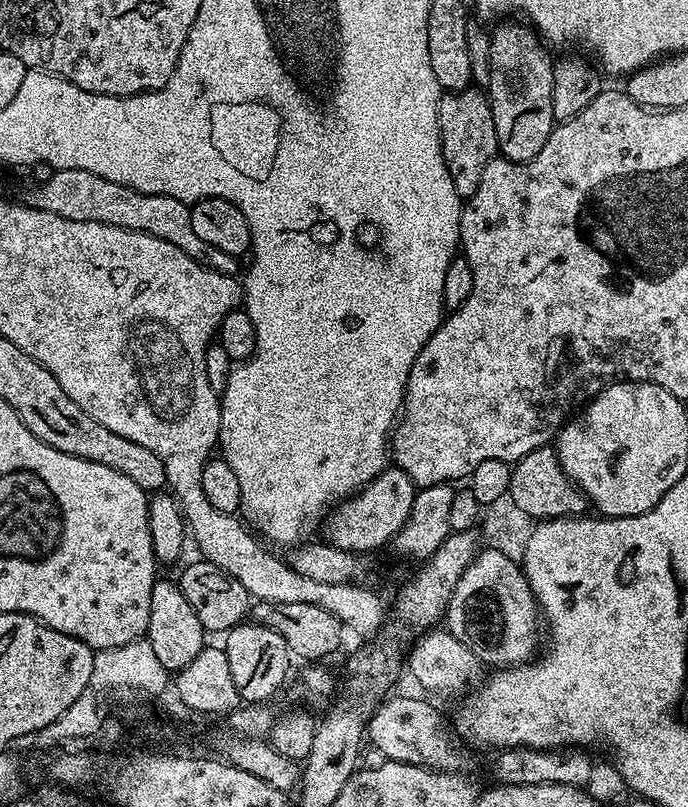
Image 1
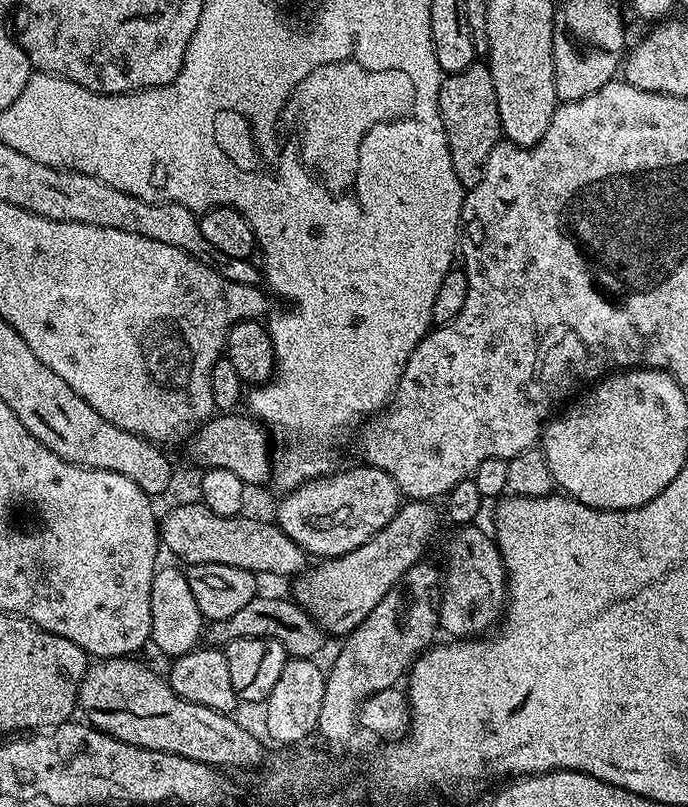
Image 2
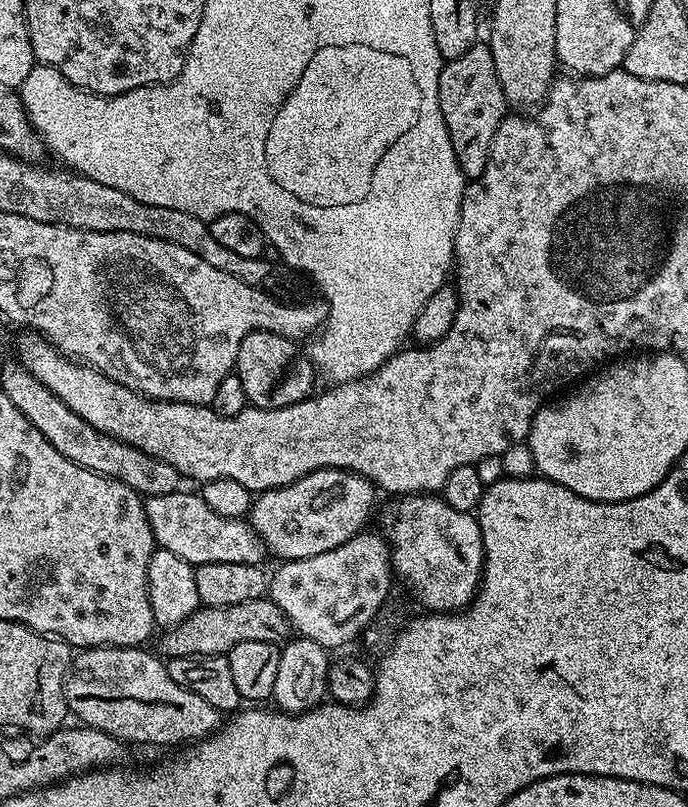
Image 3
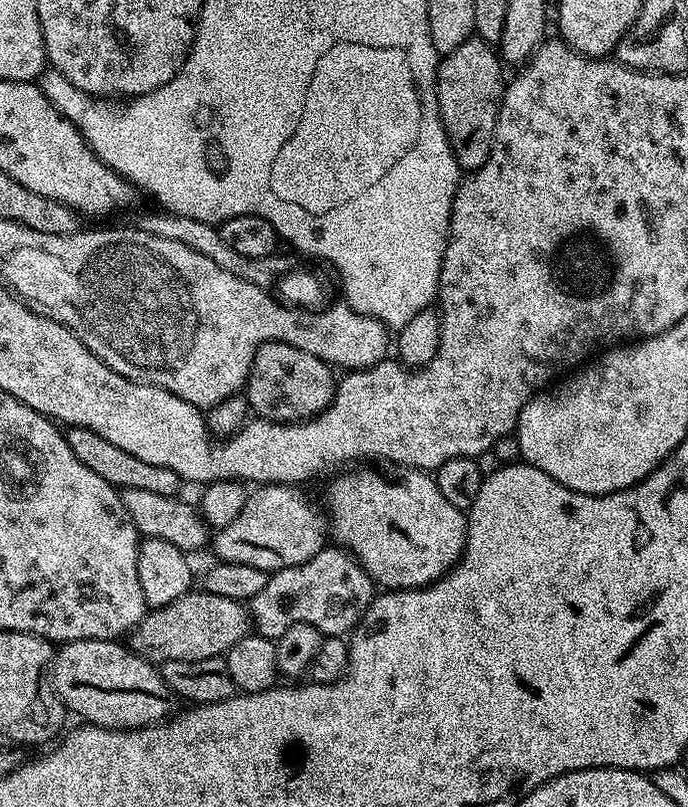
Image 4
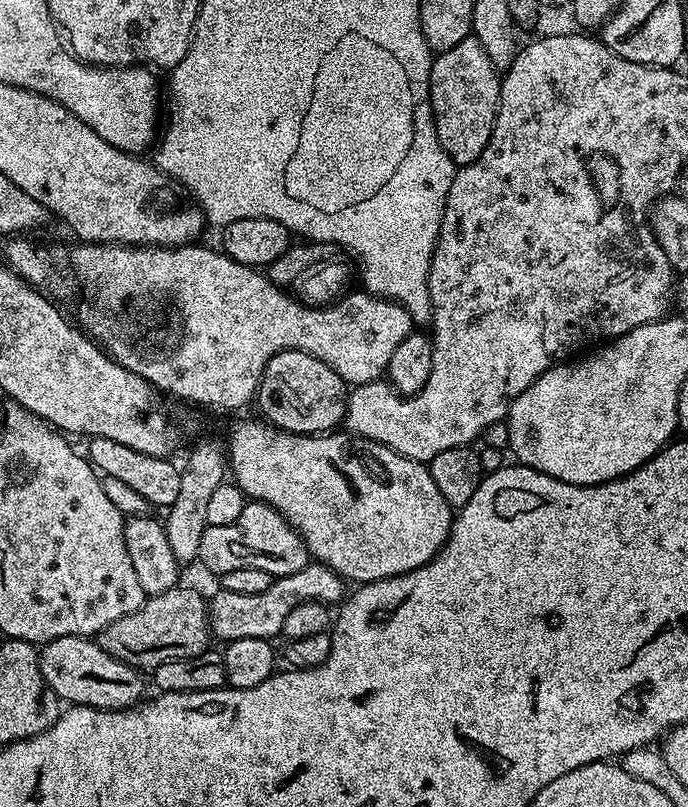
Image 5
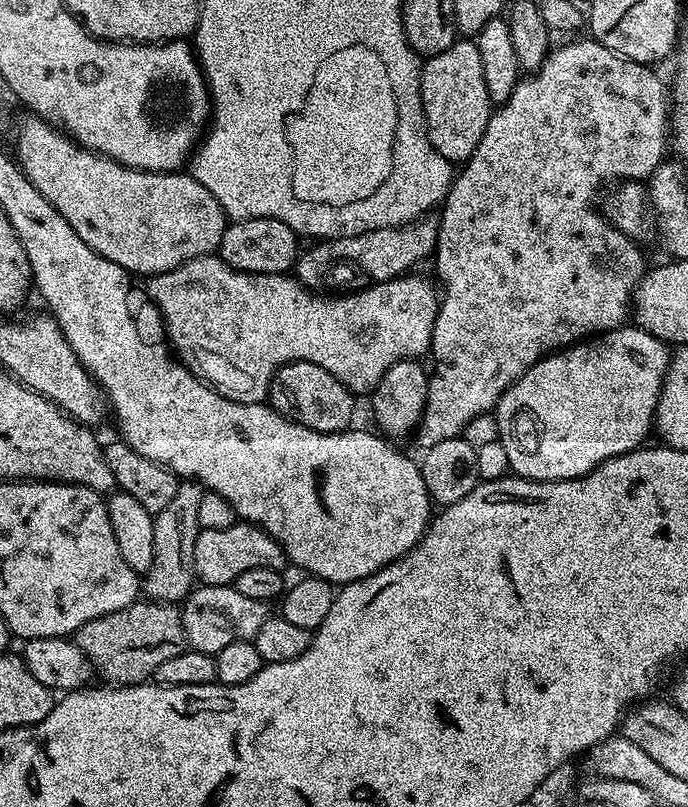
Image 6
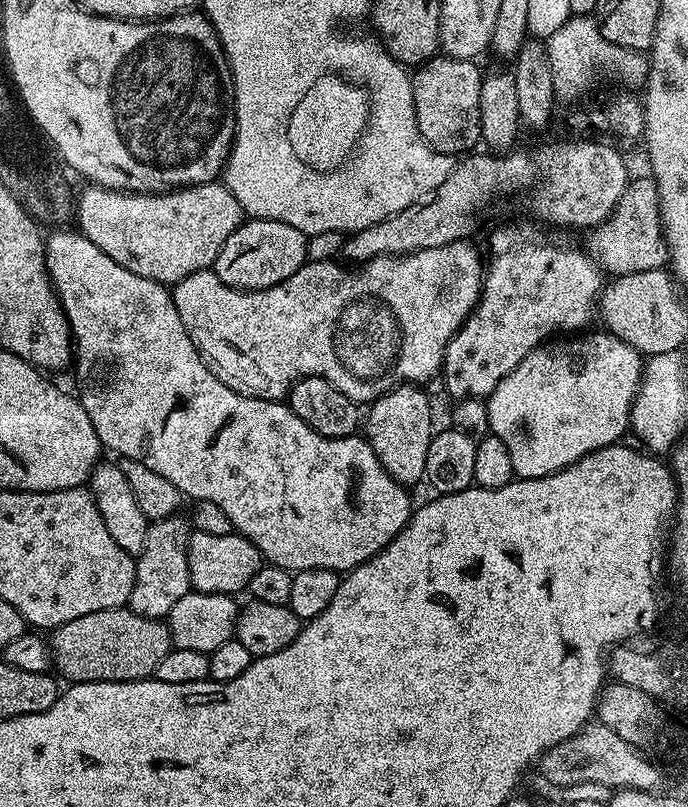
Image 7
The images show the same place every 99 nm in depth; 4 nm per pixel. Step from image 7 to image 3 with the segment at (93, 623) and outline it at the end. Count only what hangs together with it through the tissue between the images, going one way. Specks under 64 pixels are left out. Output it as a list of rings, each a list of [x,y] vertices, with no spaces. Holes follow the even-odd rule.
[[[254,598],[250,602],[238,602],[238,606],[201,606],[194,614],[190,614],[190,618],[167,629],[163,635],[159,651],[165,657],[223,656],[234,646],[238,646],[238,642],[283,645],[289,639],[290,625],[286,614],[282,614],[280,607],[271,598]]]

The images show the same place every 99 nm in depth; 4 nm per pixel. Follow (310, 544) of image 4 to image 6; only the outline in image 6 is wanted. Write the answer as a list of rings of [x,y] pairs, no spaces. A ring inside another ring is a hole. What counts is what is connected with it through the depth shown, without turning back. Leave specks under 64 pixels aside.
[[[237,522],[226,530],[202,530],[194,542],[194,570],[201,585],[235,585],[238,574],[254,570],[254,566],[283,569],[286,557],[282,546],[268,532],[256,524]]]

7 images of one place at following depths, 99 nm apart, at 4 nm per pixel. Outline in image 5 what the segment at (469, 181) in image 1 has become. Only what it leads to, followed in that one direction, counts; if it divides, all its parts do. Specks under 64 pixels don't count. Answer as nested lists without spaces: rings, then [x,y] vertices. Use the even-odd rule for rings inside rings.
[[[468,35],[458,46],[439,53],[432,61],[428,93],[432,103],[432,117],[438,134],[440,148],[452,159],[453,164],[463,166],[474,162],[486,150],[500,105],[501,73],[486,58],[476,37]]]

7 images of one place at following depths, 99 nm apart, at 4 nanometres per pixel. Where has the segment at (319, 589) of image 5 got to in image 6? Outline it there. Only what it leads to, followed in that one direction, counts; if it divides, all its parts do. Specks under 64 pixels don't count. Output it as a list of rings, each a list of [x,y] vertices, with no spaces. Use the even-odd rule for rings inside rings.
[[[206,584],[193,587],[184,597],[180,608],[180,617],[184,633],[188,639],[187,647],[194,652],[218,653],[230,642],[239,640],[255,641],[258,630],[268,621],[270,608],[268,604],[254,598],[238,594],[235,586],[226,584]]]

